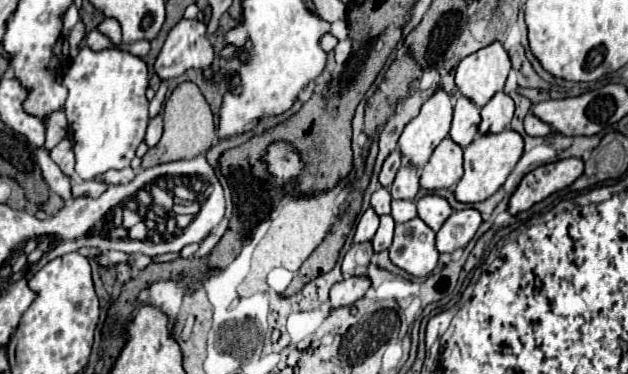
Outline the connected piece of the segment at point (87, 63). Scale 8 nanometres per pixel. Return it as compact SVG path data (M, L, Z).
M81 46L79 54L65 68L63 86L69 90L65 114L75 152L75 174L81 180L93 180L109 170L129 166L149 124L149 100L145 96L149 88L147 64L117 46L99 52Z

